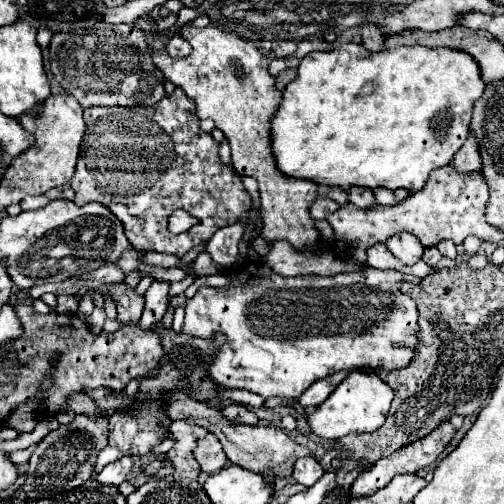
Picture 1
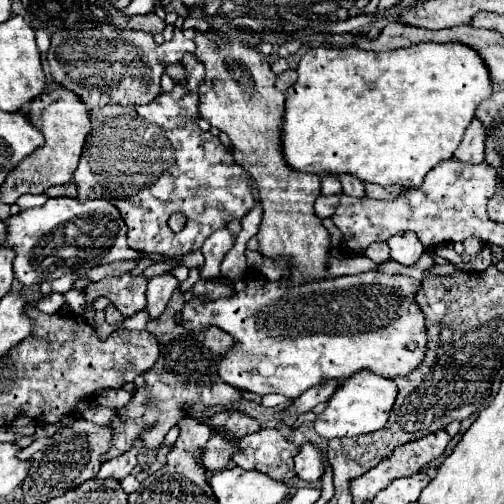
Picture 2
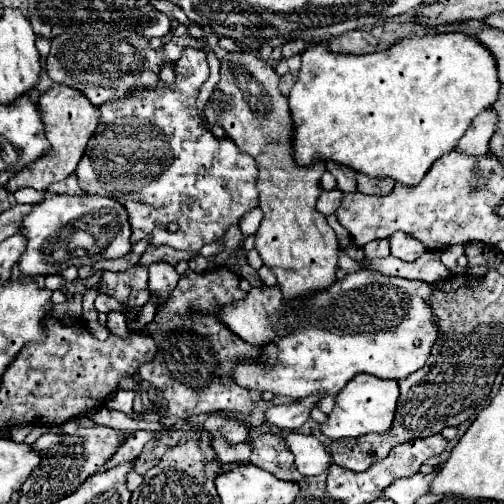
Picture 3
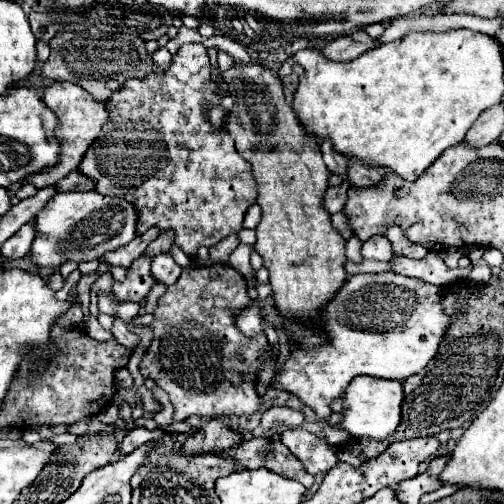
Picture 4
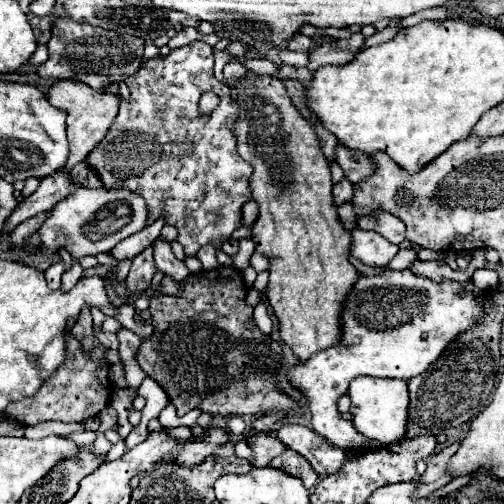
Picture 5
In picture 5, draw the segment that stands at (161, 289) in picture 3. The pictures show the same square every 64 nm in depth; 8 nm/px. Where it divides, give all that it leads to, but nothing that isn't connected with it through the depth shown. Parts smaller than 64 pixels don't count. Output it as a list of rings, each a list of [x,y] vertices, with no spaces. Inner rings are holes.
[[[162,236],[156,238],[154,242],[154,260],[156,260],[156,268],[162,270],[166,276],[174,278],[174,280],[184,280],[190,276],[190,270],[186,268],[184,262],[180,262],[170,248],[170,242],[164,240]]]

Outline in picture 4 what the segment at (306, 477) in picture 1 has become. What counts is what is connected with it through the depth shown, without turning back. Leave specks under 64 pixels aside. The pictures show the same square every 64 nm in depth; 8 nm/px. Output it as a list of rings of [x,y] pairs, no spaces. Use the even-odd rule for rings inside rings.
[[[288,428],[280,434],[280,440],[304,462],[304,468],[310,474],[326,474],[338,462],[336,448],[304,428]]]

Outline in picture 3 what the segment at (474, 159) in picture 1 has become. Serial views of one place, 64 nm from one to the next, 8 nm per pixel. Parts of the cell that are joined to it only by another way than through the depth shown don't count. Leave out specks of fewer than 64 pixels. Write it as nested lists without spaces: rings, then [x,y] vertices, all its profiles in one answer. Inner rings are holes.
[[[486,108],[484,112],[480,112],[480,116],[476,116],[476,120],[468,128],[468,132],[460,138],[460,144],[456,146],[456,150],[464,152],[464,154],[474,154],[474,156],[484,154],[488,150],[490,138],[496,132],[496,124],[498,124],[496,110]]]

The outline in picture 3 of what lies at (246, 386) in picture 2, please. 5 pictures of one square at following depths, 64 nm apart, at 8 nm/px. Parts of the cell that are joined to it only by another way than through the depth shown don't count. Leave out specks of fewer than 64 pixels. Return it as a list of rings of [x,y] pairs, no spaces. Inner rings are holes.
[[[362,270],[354,274],[346,274],[338,280],[330,290],[312,294],[302,300],[282,302],[282,294],[276,286],[258,290],[252,288],[244,300],[228,304],[218,310],[220,320],[240,338],[250,344],[268,344],[278,340],[278,362],[276,368],[266,372],[260,360],[242,360],[234,370],[236,384],[258,390],[258,392],[274,392],[292,396],[296,400],[316,396],[336,396],[356,374],[372,374],[378,378],[406,378],[412,372],[420,370],[438,336],[438,324],[434,322],[432,308],[428,306],[428,298],[432,296],[432,286],[422,280],[406,280],[384,276],[374,270]]]

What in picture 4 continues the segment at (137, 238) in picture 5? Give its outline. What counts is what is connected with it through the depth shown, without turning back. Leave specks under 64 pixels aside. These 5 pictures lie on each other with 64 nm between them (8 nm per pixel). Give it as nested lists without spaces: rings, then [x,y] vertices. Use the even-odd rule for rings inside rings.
[[[148,228],[144,234],[138,234],[130,244],[120,246],[120,248],[108,252],[108,254],[102,258],[102,262],[108,262],[108,264],[112,264],[112,266],[130,266],[140,254],[144,254],[146,246],[148,246],[150,242],[154,242],[154,240],[158,238],[158,234],[160,234],[158,228]]]

